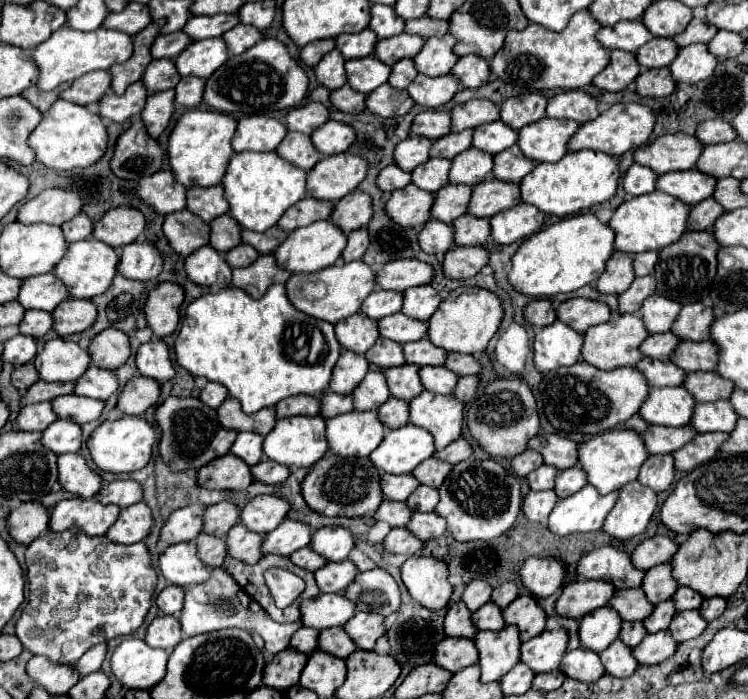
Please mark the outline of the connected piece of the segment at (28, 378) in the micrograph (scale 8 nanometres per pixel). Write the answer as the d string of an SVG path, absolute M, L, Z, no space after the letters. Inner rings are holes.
M29 362L29 364L23 364L23 366L17 366L13 370L13 376L11 376L11 384L19 390L19 392L25 392L33 382L39 380L39 374L35 370L35 366Z

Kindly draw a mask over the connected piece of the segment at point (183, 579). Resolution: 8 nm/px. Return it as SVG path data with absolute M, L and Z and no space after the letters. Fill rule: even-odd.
M181 542L169 546L159 556L159 568L169 584L191 586L201 584L209 578L209 568L197 558L195 542Z

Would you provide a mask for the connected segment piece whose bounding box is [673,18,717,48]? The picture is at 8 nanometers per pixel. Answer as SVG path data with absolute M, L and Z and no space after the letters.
M693 18L693 20L689 22L689 26L685 28L685 32L677 34L673 40L677 42L679 48L683 48L683 46L689 46L689 44L697 44L697 42L707 44L715 34L717 34L717 28L715 28L715 26L705 24L705 22L701 22L701 20Z

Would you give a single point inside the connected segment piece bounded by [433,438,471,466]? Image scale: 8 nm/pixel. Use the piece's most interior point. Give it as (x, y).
(459, 450)

